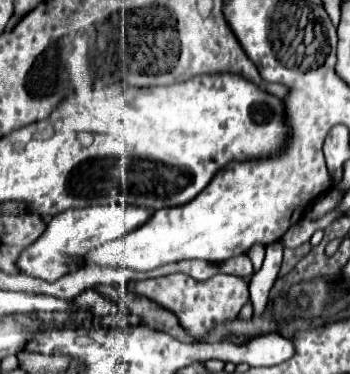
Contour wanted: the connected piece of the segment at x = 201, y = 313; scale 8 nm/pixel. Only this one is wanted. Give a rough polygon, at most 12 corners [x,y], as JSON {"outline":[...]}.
{"outline":[[185,273],[143,281],[193,337],[239,315],[241,277],[195,281]]}

